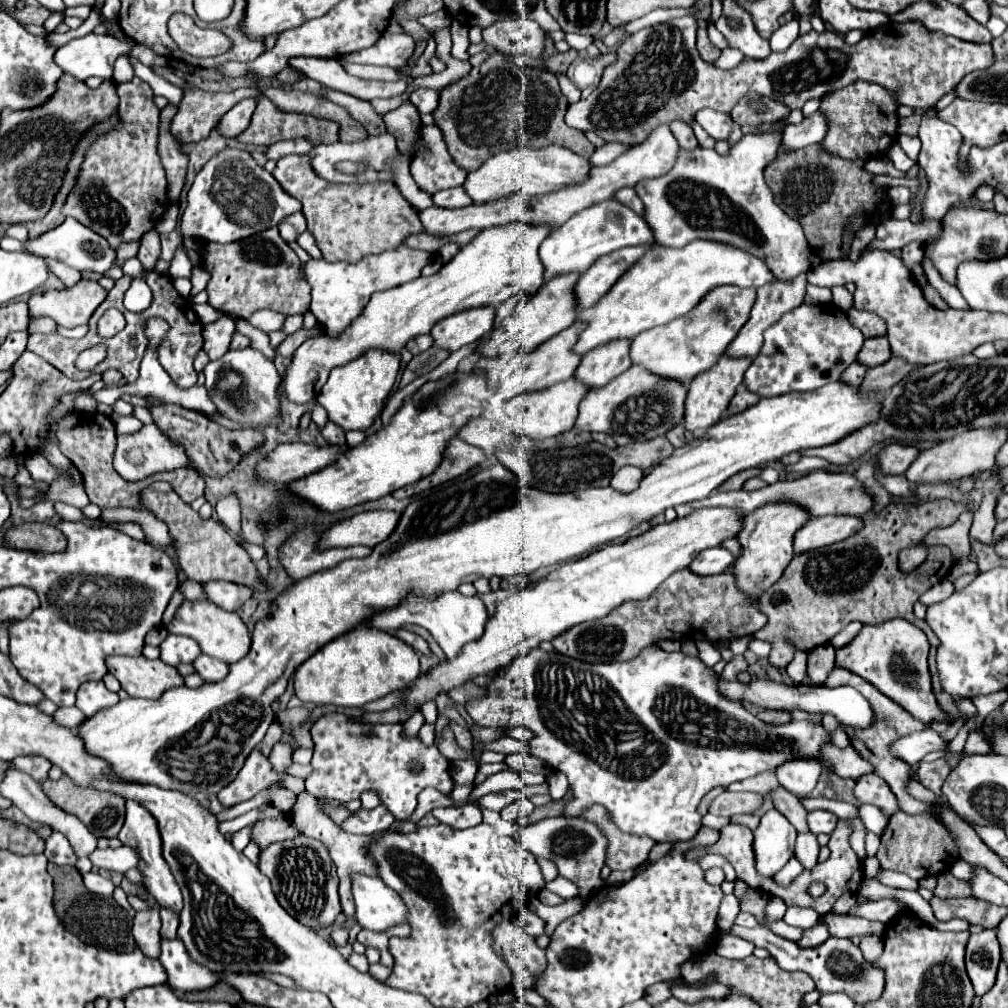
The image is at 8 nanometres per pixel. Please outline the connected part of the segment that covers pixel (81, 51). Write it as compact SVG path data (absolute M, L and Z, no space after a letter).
M87 34L75 38L55 52L55 62L61 70L77 80L87 80L89 76L111 78L113 62L121 54L131 52L131 42L115 40L107 34Z

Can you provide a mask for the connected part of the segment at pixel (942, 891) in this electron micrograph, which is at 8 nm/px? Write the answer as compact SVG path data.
M945 874L937 878L937 888L933 890L933 894L939 898L963 898L971 894L971 886L969 882L959 880L953 874Z

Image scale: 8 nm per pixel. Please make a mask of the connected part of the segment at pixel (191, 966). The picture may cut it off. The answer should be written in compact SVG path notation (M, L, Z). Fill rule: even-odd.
M179 938L161 942L159 962L165 968L167 984L173 990L201 992L201 990L213 988L219 982L219 978L209 968L191 960L191 956L187 954L187 950Z

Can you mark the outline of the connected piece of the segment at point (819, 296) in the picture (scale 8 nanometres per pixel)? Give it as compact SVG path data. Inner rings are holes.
M807 284L803 304L819 304L819 302L831 302L831 292L823 290L823 288L817 288L813 284Z

